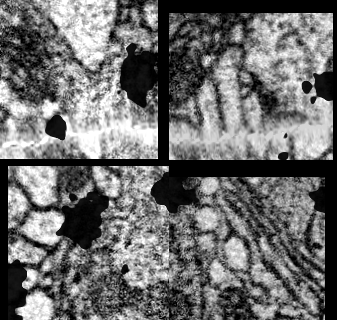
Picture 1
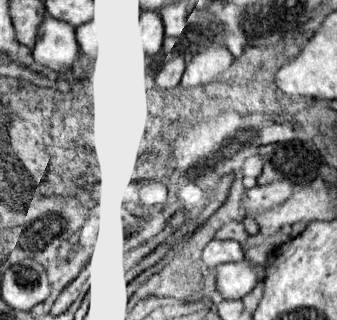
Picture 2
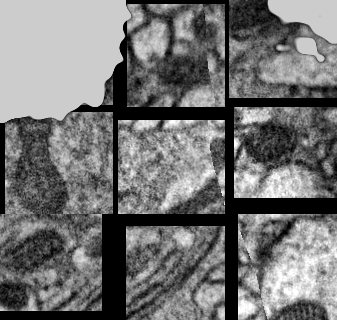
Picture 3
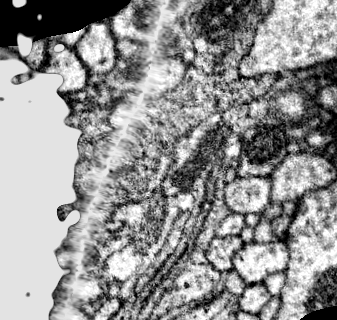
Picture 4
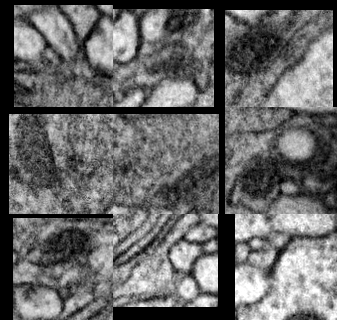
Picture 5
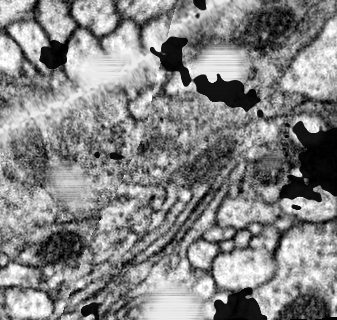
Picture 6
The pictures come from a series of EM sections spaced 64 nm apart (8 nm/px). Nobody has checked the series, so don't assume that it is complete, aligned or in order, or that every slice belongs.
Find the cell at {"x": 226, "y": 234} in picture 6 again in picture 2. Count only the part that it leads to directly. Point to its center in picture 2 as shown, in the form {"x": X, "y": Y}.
{"x": 235, "y": 231}

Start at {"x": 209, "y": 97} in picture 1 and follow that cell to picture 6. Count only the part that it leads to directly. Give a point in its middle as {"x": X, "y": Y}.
{"x": 237, "y": 213}

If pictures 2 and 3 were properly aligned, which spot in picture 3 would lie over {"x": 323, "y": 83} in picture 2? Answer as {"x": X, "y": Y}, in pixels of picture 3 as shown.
{"x": 303, "y": 73}

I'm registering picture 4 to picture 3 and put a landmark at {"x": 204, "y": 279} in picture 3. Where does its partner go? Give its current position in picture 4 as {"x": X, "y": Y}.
{"x": 212, "y": 236}

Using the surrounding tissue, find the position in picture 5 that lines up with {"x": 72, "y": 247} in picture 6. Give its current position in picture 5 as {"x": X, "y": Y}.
{"x": 82, "y": 245}

